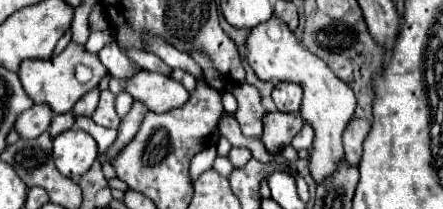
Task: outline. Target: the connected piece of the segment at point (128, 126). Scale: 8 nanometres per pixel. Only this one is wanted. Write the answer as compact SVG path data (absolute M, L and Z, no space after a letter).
M134 101L130 113L122 119L122 123L120 123L120 127L118 127L120 133L118 133L118 139L116 139L114 147L112 147L106 155L98 155L98 159L100 159L100 161L112 161L112 159L124 149L124 145L128 145L128 141L136 135L138 125L140 125L140 121L142 121L142 117L144 117L146 113L148 113L148 109L146 109L144 105L140 105L138 101Z

